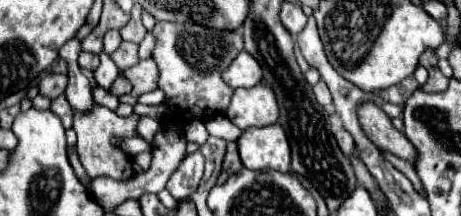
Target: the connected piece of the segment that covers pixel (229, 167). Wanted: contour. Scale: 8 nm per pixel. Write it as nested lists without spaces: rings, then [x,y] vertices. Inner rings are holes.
[[[228,142],[228,150],[226,150],[226,156],[224,156],[224,164],[222,164],[222,172],[216,180],[216,184],[222,184],[230,174],[238,172],[242,168],[242,162],[240,162],[240,156],[238,156],[238,150],[236,150],[236,142]]]

